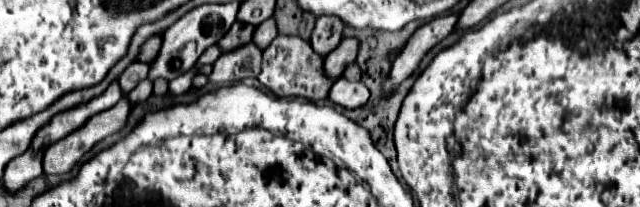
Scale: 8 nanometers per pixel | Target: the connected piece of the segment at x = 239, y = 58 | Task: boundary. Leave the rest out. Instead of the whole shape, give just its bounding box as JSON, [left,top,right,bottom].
[209,43,261,83]

